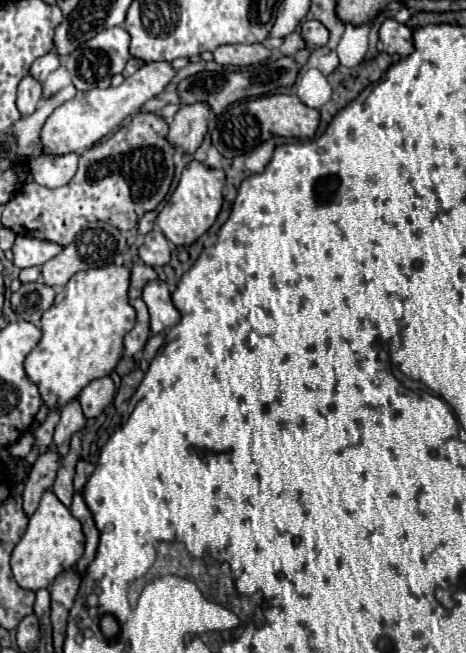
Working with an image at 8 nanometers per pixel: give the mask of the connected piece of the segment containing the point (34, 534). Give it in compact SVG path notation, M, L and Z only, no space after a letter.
M45 492L41 498L39 508L29 518L29 526L21 540L17 542L13 554L11 554L11 570L21 588L27 590L39 590L53 584L53 580L75 568L77 560L83 556L85 550L85 534L81 530L81 522L69 512L67 506L59 502L59 498L53 492Z

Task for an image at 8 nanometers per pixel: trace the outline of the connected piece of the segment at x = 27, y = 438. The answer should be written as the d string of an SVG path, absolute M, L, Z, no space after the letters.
M27 431L21 436L20 440L8 447L8 452L11 456L24 458L31 451L34 441L34 433Z

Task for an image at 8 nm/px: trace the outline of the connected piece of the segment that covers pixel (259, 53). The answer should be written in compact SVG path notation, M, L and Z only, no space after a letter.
M235 44L235 46L219 46L215 52L215 62L223 66L249 66L259 64L271 56L263 44Z

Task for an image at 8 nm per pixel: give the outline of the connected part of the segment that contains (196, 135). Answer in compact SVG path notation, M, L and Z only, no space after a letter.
M203 102L193 106L181 106L173 116L173 120L169 122L169 132L167 132L169 144L185 154L193 154L203 142L209 114L211 110Z

